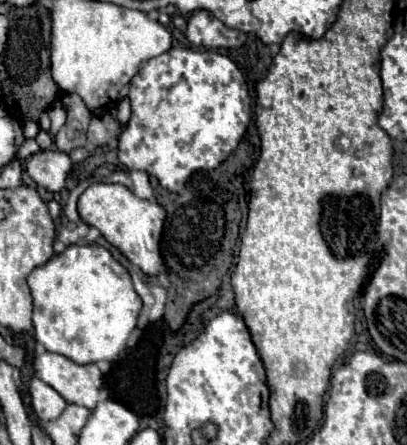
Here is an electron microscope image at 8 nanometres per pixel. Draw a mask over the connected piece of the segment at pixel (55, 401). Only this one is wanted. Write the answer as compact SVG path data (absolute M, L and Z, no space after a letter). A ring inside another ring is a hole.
M32 377L30 381L30 395L32 395L32 407L38 419L44 423L58 417L66 407L66 401L62 399L62 395L56 393L50 385L46 385L38 377Z

